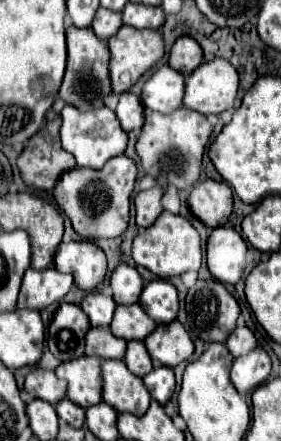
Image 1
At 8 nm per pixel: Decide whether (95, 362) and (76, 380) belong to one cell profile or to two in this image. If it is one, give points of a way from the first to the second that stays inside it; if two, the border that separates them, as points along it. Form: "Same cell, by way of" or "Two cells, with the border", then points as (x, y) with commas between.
Same cell, by way of (88, 373)

